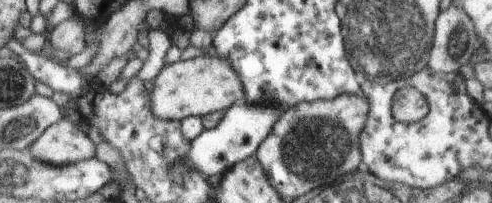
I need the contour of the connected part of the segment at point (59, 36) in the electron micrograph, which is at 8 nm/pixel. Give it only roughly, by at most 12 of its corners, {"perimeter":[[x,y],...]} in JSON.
{"perimeter":[[74,16],[50,34],[56,51],[87,50],[85,25]]}

